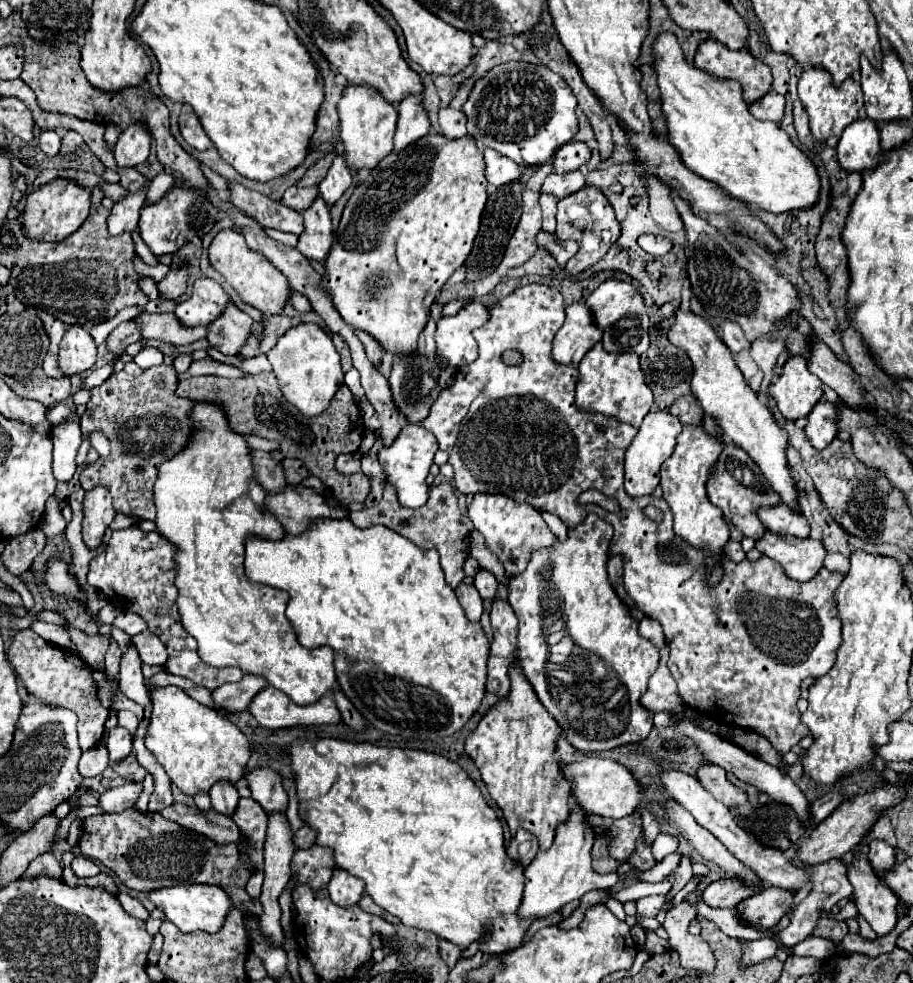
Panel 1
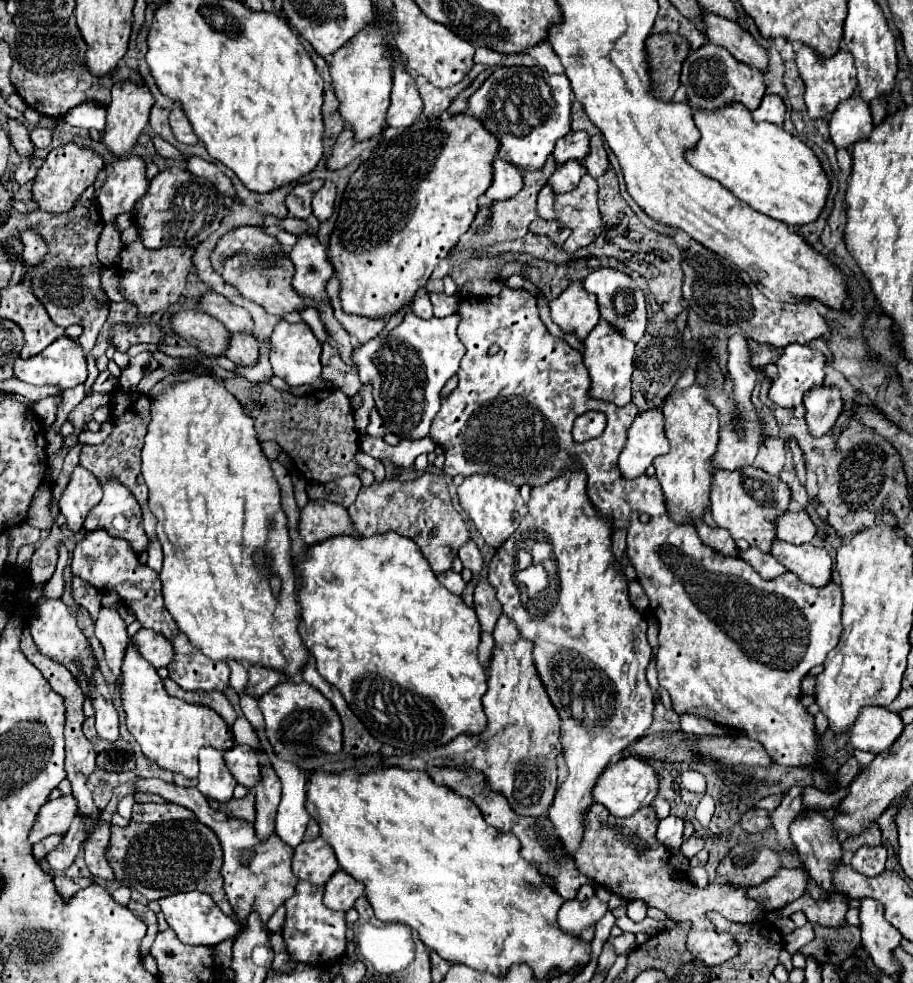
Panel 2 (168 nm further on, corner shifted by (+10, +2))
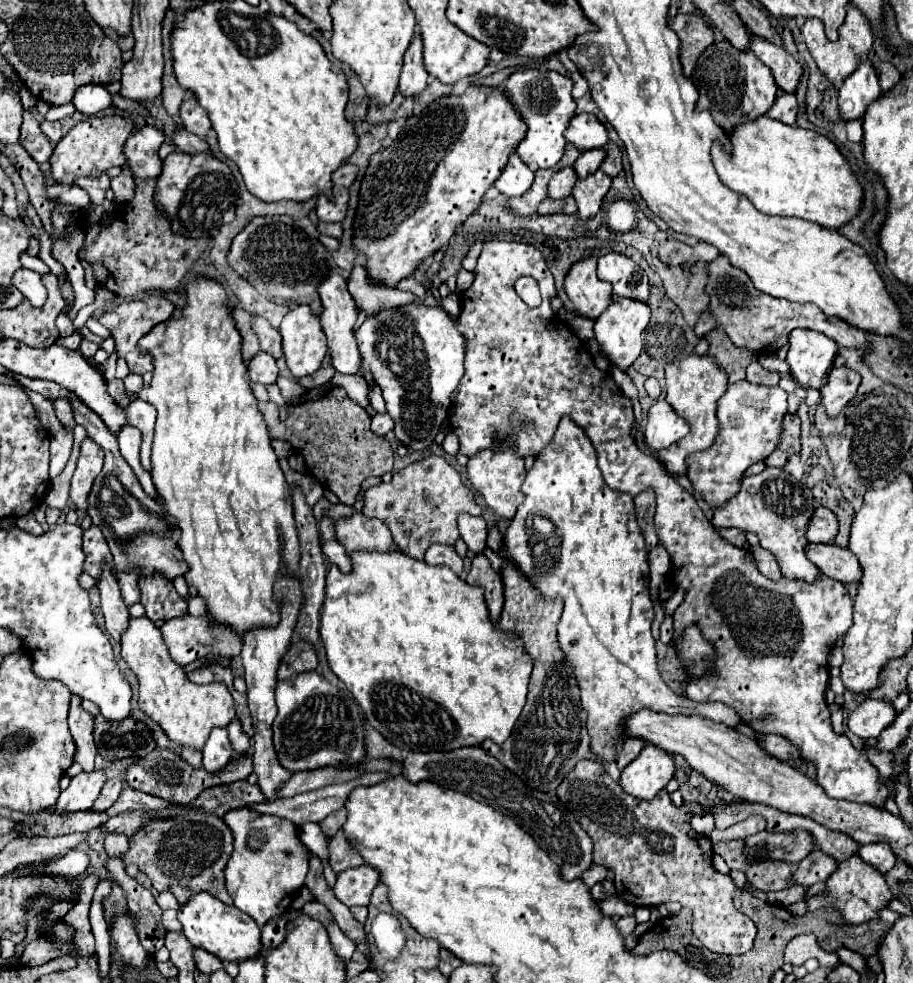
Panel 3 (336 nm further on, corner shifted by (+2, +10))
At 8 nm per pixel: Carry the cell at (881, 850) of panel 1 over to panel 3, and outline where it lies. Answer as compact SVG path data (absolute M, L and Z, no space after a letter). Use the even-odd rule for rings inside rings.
M865 844L859 848L859 856L863 862L877 868L881 874L887 874L897 860L887 844Z

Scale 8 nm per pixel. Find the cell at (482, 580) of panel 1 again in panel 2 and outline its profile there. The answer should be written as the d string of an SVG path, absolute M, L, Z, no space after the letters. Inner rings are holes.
M467 542L467 544L459 550L459 558L461 558L463 566L467 566L467 568L473 572L473 576L479 576L479 574L481 574L481 570L483 570L483 558L481 558L475 542Z

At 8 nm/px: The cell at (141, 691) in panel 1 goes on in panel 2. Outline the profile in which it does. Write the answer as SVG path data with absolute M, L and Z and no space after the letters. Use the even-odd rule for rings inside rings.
M101 608L99 620L95 622L95 636L105 648L105 660L111 668L111 672L121 680L121 666L123 666L123 656L129 646L129 634L127 634L127 624L123 618L117 614L113 608Z

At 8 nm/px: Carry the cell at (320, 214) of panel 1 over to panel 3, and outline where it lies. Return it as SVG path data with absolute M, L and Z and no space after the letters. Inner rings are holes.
M331 270L331 276L325 278L319 286L319 296L323 302L323 314L321 314L321 326L329 340L329 354L331 364L339 374L359 374L361 368L361 356L357 350L355 340L355 322L357 322L357 308L355 300L351 300L351 294L347 292L345 280L337 274L337 270Z

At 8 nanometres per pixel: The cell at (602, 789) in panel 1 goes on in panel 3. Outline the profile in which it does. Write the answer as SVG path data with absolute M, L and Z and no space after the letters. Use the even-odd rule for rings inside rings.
M645 744L641 754L621 772L621 788L635 798L651 800L673 778L673 756L659 746Z

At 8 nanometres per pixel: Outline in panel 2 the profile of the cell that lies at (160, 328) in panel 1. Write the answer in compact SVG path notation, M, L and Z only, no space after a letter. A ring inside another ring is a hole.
M197 310L173 314L171 328L191 346L201 348L201 352L207 354L209 358L223 354L229 342L229 330L219 320Z

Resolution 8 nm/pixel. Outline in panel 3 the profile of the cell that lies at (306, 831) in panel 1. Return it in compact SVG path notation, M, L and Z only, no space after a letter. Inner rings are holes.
M341 808L341 810L337 810L335 814L331 814L331 816L327 816L319 826L321 826L321 830L323 830L323 834L327 836L327 838L331 838L343 824L345 824L345 818L347 816L347 810L345 808Z

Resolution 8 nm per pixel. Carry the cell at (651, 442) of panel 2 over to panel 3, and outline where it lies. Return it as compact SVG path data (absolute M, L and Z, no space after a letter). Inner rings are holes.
M657 400L649 408L647 426L645 426L645 442L653 450L663 450L689 434L689 424L683 416L679 416L665 400Z

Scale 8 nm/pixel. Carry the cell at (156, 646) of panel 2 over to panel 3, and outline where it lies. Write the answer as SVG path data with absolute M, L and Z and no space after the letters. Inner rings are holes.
M207 612L205 616L181 616L181 618L171 618L161 626L163 632L163 640L173 656L173 660L177 664L191 664L197 658L203 658L207 654L213 656L223 656L223 658L235 658L241 652L241 638L235 636L231 632L231 628L223 628L223 624L215 624L215 620L211 620L211 612Z

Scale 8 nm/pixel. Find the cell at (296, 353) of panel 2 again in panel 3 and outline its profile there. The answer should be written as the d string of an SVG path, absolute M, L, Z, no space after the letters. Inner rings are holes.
M295 306L289 310L279 326L283 336L283 354L295 378L303 378L319 370L327 354L327 338L319 318L311 314L309 306Z

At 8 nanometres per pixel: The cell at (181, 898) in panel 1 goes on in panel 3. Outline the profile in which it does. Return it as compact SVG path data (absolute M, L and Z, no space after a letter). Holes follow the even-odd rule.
M199 892L187 904L183 904L179 910L179 920L183 924L185 938L195 948L203 948L219 960L235 960L237 964L241 964L245 960L261 956L261 928L255 924L255 920L239 912L239 908L225 906L221 900L213 898L207 892Z

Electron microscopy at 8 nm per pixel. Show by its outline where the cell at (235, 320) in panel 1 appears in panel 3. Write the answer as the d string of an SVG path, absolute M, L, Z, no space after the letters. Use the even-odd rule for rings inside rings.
M259 352L251 362L247 362L247 368L249 368L253 384L269 386L269 384L277 382L277 364L265 352Z

